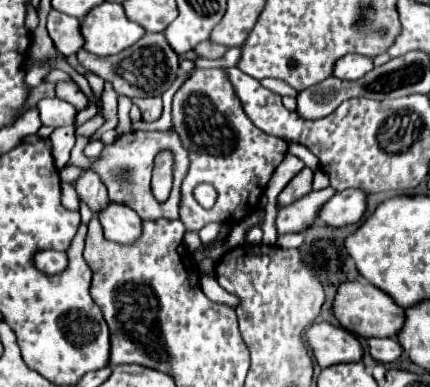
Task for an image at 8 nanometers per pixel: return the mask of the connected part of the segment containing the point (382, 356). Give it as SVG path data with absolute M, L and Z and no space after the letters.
M368 338L366 344L376 362L394 362L402 354L402 348L394 338Z

